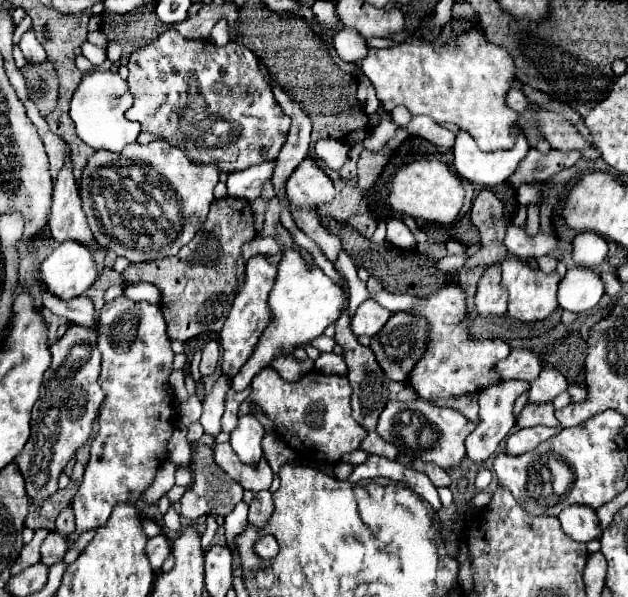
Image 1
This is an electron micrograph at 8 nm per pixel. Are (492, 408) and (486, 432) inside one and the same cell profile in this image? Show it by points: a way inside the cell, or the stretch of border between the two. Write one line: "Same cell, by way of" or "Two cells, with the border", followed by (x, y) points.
Same cell, by way of (491, 422)

